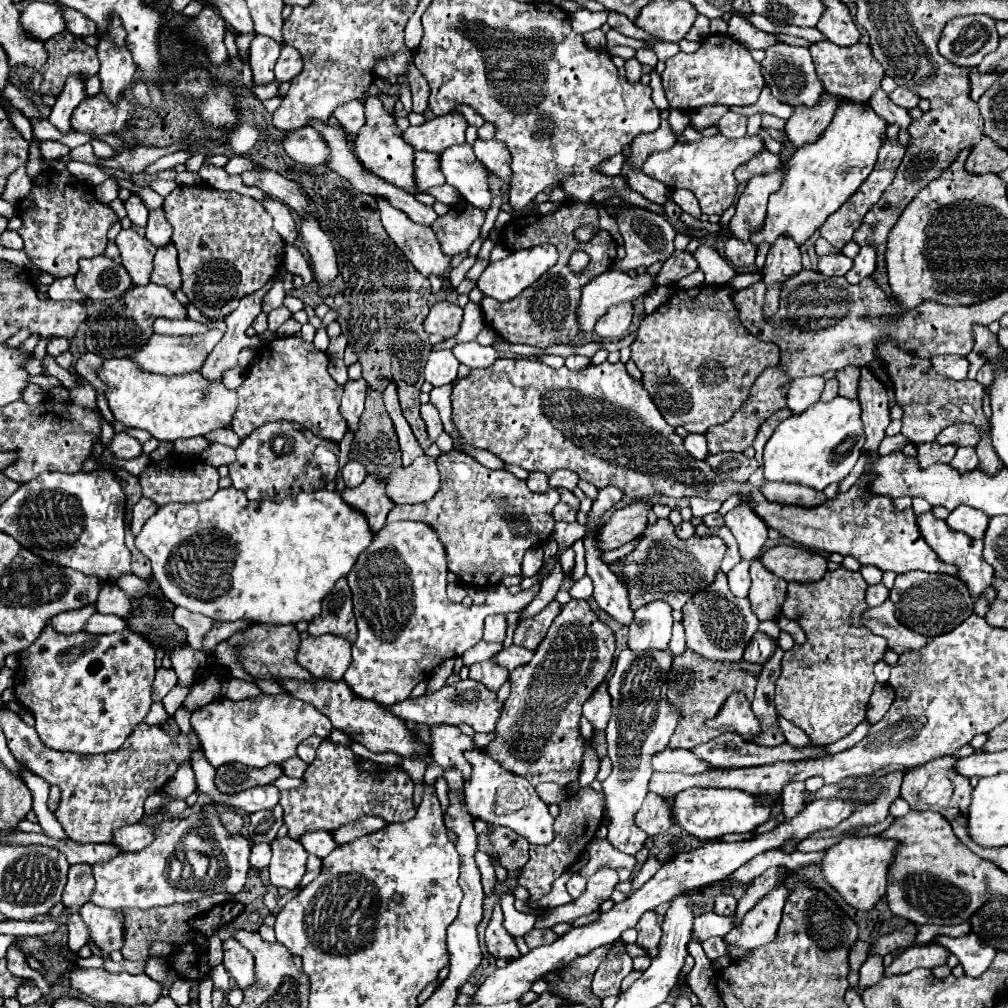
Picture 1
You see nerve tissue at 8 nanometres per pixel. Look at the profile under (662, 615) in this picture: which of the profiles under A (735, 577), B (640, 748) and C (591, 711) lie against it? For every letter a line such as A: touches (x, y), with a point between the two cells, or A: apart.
A: apart
B: touches (645, 650)
C: apart

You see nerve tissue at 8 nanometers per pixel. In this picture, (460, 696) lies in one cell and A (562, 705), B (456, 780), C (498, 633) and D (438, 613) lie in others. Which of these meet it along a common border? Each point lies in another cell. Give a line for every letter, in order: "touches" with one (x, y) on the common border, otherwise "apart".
A: touches (498, 717)
B: apart
C: apart
D: touches (398, 702)

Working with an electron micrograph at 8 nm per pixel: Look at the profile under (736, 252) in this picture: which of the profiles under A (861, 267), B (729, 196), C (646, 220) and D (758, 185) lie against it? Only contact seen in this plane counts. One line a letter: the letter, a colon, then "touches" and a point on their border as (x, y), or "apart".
A: apart
B: apart
C: apart
D: touches (738, 239)

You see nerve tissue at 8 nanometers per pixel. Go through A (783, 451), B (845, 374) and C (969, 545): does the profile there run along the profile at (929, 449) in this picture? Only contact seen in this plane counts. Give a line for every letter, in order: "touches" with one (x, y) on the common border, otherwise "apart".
A: apart
B: apart
C: apart

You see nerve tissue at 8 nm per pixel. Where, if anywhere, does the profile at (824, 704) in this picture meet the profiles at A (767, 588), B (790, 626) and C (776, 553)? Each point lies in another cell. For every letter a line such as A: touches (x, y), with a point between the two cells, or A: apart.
A: touches (785, 597)
B: touches (799, 625)
C: touches (809, 582)

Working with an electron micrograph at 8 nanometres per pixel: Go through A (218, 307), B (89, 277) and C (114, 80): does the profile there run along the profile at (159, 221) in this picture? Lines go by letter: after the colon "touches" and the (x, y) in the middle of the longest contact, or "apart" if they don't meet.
A: touches (169, 223)
B: apart
C: apart

